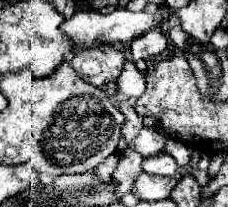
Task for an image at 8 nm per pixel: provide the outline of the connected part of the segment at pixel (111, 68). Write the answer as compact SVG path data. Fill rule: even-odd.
M102 45L74 55L72 67L84 81L102 87L104 83L120 77L124 61L126 57L120 49L116 49L114 45Z

